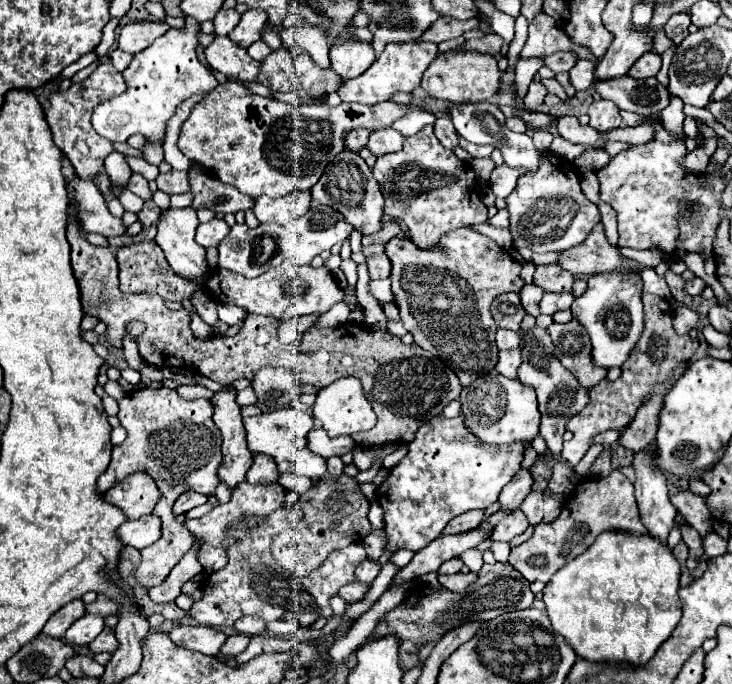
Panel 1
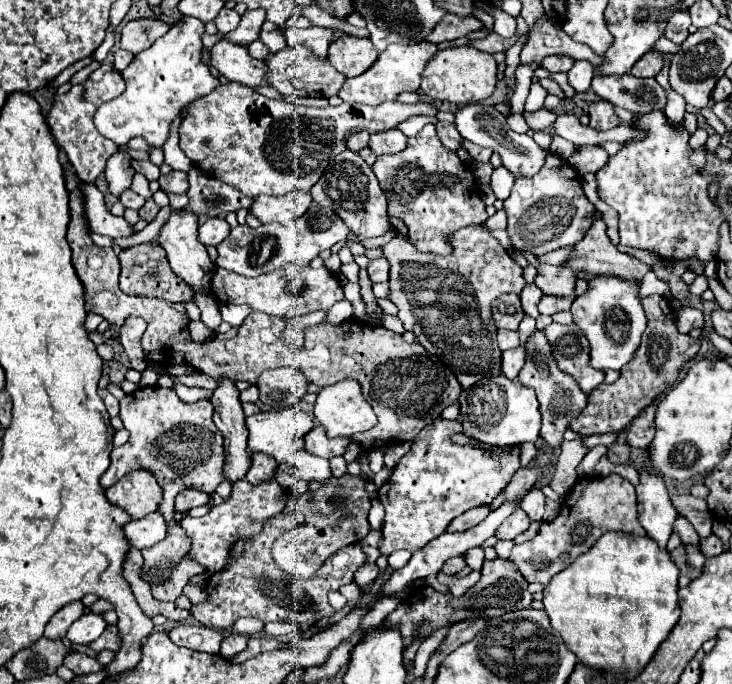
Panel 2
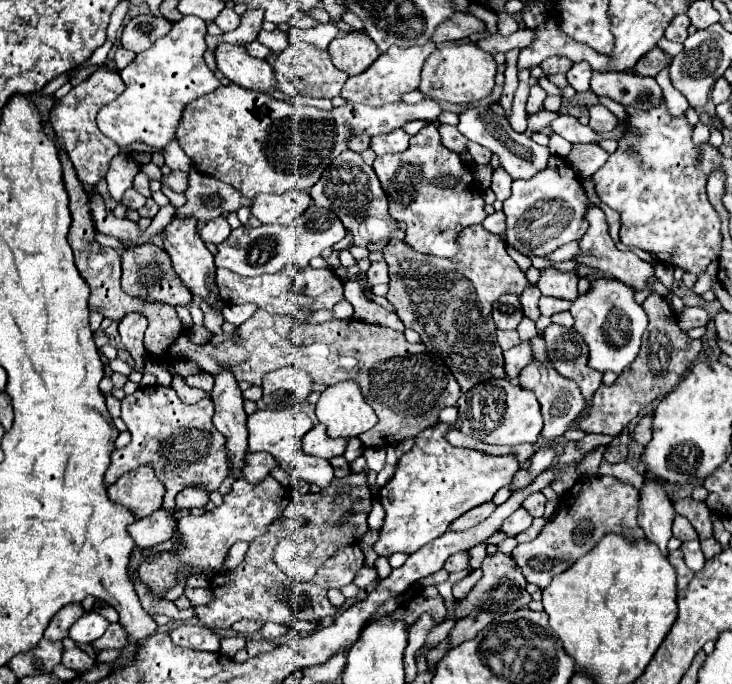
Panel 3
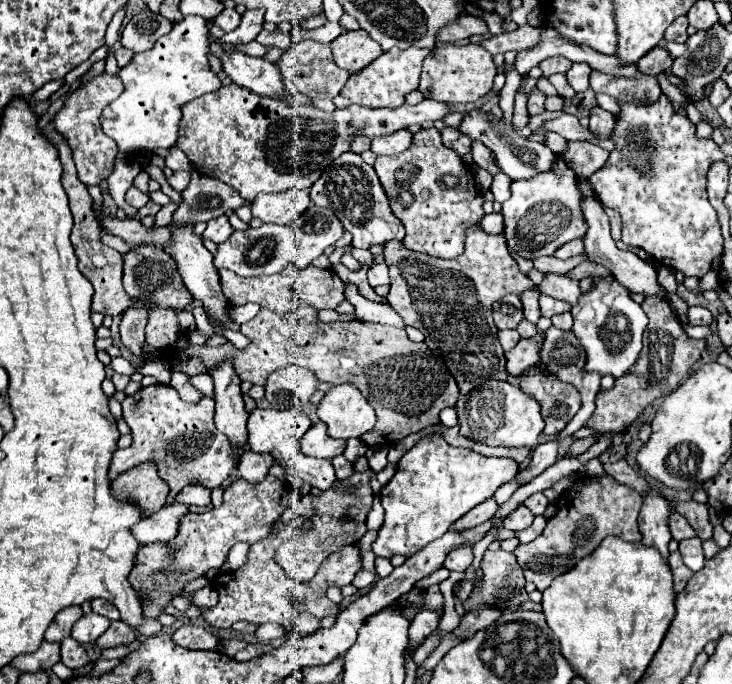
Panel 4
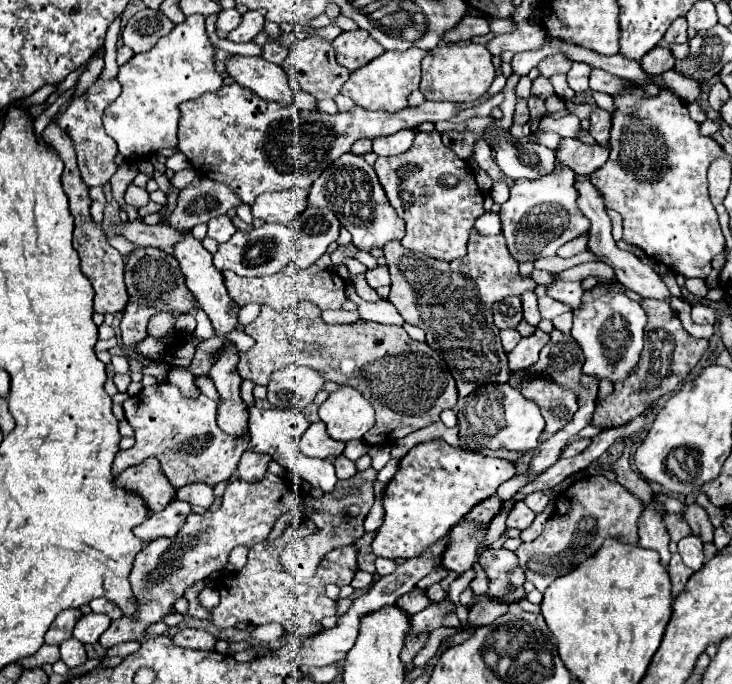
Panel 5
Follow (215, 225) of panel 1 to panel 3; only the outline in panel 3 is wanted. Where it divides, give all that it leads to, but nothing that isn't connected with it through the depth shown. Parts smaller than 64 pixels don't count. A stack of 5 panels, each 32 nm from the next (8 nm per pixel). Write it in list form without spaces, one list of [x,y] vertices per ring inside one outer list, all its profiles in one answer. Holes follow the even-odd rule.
[[[220,216],[220,218],[214,218],[214,220],[208,220],[206,222],[206,226],[200,232],[200,238],[204,242],[220,244],[220,242],[224,242],[230,236],[230,232],[232,232],[232,228],[230,228],[228,220],[224,216]]]

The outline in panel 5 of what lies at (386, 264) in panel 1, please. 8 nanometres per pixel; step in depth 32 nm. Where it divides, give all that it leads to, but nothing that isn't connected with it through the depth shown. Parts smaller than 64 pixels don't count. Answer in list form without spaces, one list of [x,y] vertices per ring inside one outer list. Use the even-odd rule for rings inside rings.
[[[378,266],[374,270],[368,270],[366,272],[366,280],[370,284],[370,288],[380,288],[380,286],[390,286],[390,274],[388,274],[388,268],[386,266]]]

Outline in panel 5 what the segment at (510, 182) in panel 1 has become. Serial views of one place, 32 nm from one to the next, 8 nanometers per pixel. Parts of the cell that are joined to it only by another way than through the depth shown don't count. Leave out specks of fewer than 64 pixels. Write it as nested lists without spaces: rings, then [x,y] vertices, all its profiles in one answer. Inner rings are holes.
[[[496,182],[492,188],[490,188],[490,196],[496,204],[504,204],[508,200],[508,186],[504,182]]]

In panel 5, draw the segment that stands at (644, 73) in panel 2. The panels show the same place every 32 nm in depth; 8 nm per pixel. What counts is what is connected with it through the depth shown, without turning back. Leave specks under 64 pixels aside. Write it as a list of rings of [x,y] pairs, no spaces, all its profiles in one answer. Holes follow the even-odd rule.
[[[656,46],[652,48],[642,60],[642,68],[648,72],[648,74],[660,74],[660,72],[668,72],[674,68],[674,54],[666,48],[666,46]]]

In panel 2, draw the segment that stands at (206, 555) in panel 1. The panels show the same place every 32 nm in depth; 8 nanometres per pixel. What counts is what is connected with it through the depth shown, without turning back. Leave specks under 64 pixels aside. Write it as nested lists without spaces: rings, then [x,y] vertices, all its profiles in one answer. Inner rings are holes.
[[[238,480],[232,486],[230,498],[224,500],[220,506],[212,506],[206,516],[192,518],[186,514],[178,522],[190,538],[188,556],[192,556],[206,570],[220,572],[228,562],[228,550],[232,548],[232,544],[238,540],[250,540],[258,536],[264,524],[286,508],[286,498],[287,492],[276,480],[266,480],[258,486],[250,484],[248,480]]]

